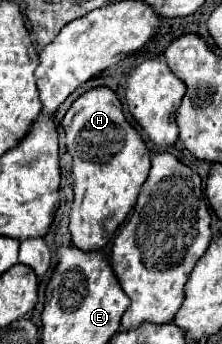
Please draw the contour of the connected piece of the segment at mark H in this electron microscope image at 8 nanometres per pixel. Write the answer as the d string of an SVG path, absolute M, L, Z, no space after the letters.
M93 88L79 96L71 108L67 110L63 118L63 128L65 128L65 138L67 138L67 152L81 152L83 156L73 158L73 192L75 192L75 202L71 208L71 222L69 222L69 232L71 232L71 242L79 250L101 250L109 244L109 240L115 236L117 228L125 222L127 214L135 206L137 194L149 174L151 168L151 152L147 150L145 142L141 140L139 132L125 120L121 102L115 96L113 90L109 88Z

